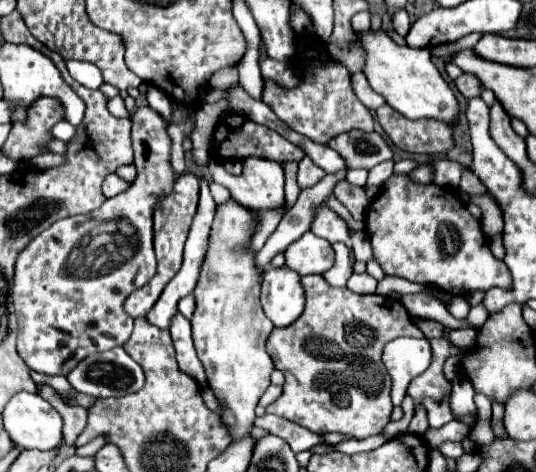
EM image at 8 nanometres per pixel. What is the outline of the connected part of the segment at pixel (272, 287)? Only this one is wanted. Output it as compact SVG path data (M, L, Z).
M289 267L269 269L263 275L261 305L275 327L287 327L299 319L305 309L305 291L301 275Z

